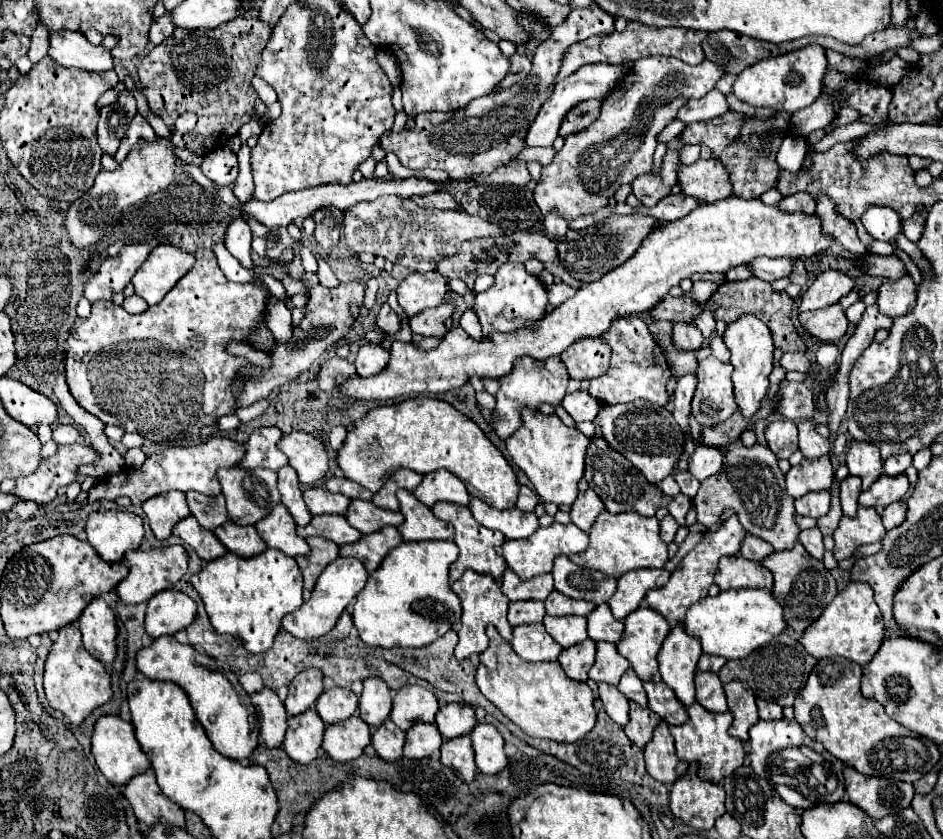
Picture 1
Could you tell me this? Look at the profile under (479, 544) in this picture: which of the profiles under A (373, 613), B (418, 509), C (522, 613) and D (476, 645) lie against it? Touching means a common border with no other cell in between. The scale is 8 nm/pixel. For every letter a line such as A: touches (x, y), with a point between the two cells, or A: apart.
A: touches (454, 561)
B: touches (444, 521)
C: apart
D: touches (478, 572)

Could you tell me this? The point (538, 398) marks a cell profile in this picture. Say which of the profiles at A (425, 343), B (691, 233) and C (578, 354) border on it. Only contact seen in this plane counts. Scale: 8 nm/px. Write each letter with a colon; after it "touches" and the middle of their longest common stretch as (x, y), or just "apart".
A: apart
B: touches (529, 357)
C: touches (564, 366)

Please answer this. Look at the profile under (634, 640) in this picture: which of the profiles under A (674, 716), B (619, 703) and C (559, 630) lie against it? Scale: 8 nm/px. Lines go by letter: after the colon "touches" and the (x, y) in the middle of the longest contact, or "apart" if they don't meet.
A: touches (651, 681)
B: apart
C: apart

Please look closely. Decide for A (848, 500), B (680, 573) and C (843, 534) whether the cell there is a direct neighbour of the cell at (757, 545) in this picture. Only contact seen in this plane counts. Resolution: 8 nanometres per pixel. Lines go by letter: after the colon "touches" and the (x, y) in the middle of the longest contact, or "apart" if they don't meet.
A: apart
B: touches (741, 542)
C: apart

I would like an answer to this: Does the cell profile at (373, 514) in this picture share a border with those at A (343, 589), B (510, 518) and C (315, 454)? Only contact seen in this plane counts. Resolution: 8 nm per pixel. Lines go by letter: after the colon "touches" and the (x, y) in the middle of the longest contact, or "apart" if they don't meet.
A: apart
B: apart
C: apart

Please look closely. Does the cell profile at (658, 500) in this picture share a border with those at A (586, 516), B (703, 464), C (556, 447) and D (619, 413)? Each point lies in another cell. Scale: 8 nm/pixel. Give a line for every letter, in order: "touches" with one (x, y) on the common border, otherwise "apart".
A: touches (599, 495)
B: apart
C: touches (585, 457)
D: touches (628, 460)

